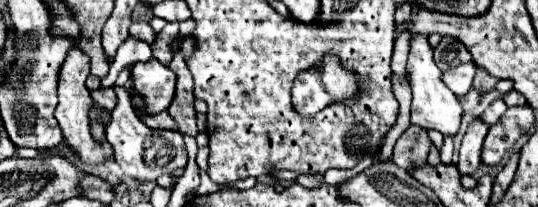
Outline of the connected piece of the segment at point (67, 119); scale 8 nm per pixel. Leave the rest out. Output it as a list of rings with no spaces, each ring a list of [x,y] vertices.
[[[70,48],[70,52],[66,54],[66,60],[58,72],[58,106],[56,106],[56,120],[62,128],[62,134],[64,138],[70,142],[70,146],[74,148],[74,152],[80,156],[80,160],[88,166],[92,164],[102,164],[106,158],[114,156],[112,148],[108,142],[100,144],[92,138],[90,134],[90,118],[88,118],[88,112],[92,108],[92,98],[90,98],[90,92],[85,86],[85,81],[90,75],[90,60],[89,57],[78,48]]]

